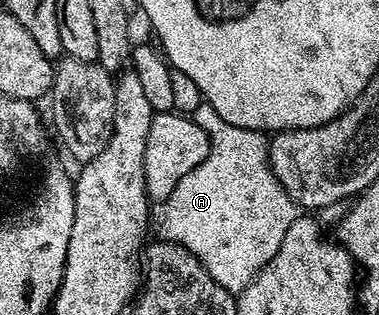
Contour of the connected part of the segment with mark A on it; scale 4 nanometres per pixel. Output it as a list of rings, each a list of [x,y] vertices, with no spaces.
[[[205,103],[196,109],[192,119],[208,135],[210,150],[204,163],[188,171],[188,175],[176,183],[172,195],[161,206],[161,236],[192,251],[214,282],[237,295],[248,287],[248,283],[252,283],[252,279],[256,279],[272,255],[280,251],[280,243],[284,243],[284,235],[288,235],[288,227],[292,227],[299,217],[300,209],[270,166],[270,142],[265,132],[236,127],[236,123],[220,119],[213,107]]]

